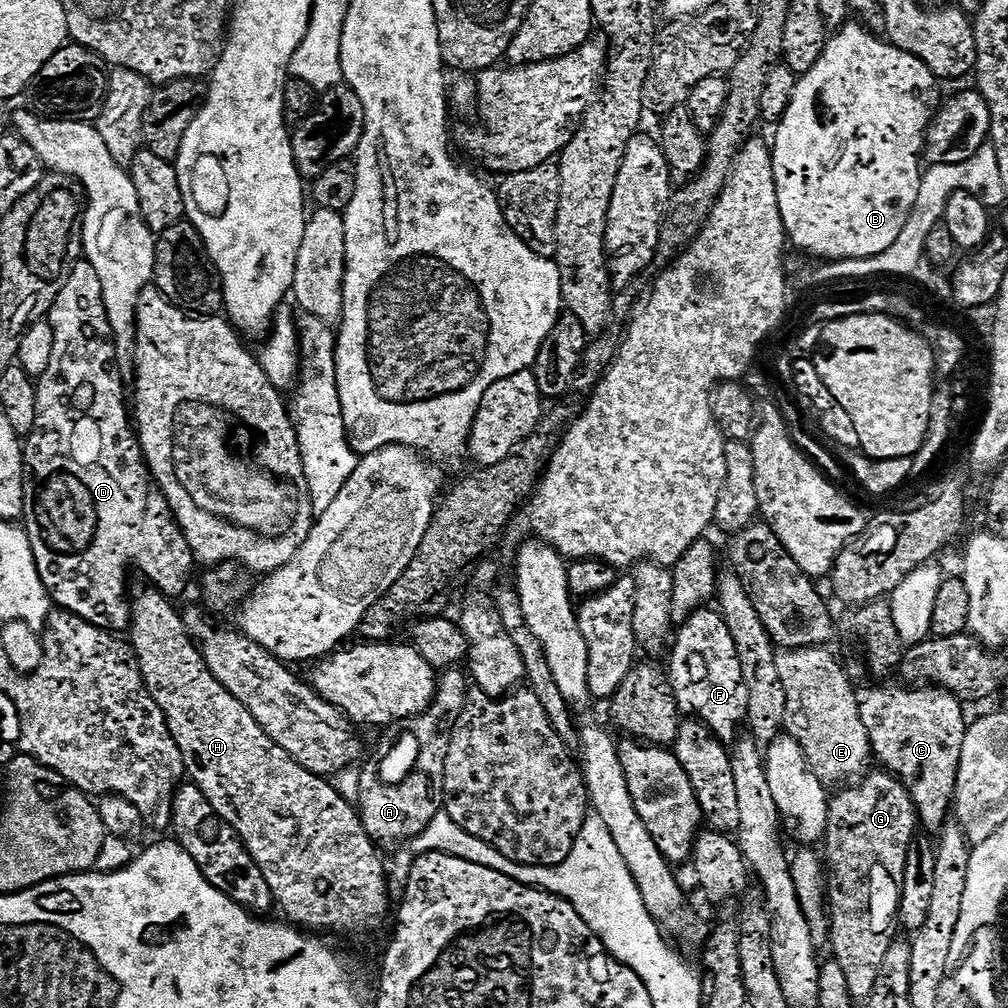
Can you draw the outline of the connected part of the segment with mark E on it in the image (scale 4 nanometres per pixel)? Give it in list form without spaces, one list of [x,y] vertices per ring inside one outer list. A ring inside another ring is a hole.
[[[824,646],[780,651],[784,660],[780,660],[778,676],[784,676],[782,684],[788,684],[787,735],[800,736],[802,750],[808,748],[805,756],[808,764],[824,785],[840,786],[845,782],[855,781],[855,776],[859,777],[868,768],[866,766],[868,760],[870,761],[870,745],[862,718],[859,717],[857,689],[852,688],[853,681],[845,665],[840,665]]]

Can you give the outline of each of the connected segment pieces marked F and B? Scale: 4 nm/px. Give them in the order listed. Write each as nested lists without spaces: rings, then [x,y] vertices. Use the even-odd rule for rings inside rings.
[[[703,607],[695,611],[683,625],[683,630],[696,630],[696,646],[684,646],[684,648],[696,648],[696,656],[670,656],[670,666],[672,666],[672,680],[670,687],[672,694],[676,698],[676,706],[685,717],[695,718],[700,723],[706,725],[708,729],[720,741],[732,742],[737,739],[736,731],[742,728],[748,715],[748,684],[743,681],[741,663],[738,662],[738,653],[734,646],[734,640],[727,622],[722,614],[714,608]],[[684,668],[692,668],[688,672],[688,677],[684,680]]]
[[[852,22],[841,32],[836,32],[834,38],[840,43],[839,53],[835,56],[834,62],[829,63],[828,69],[823,72],[817,68],[811,68],[806,78],[800,78],[796,89],[792,92],[792,101],[776,128],[776,144],[771,145],[772,169],[774,170],[774,182],[778,194],[778,206],[782,214],[784,230],[789,241],[792,240],[804,252],[812,256],[821,256],[819,259],[824,262],[835,262],[838,260],[868,260],[872,256],[882,254],[898,242],[898,234],[902,234],[902,226],[906,226],[906,218],[910,210],[914,210],[914,202],[918,198],[920,189],[920,177],[922,175],[922,151],[924,140],[910,140],[902,130],[894,124],[894,49],[896,47],[885,42],[879,35],[873,34],[863,23]],[[824,184],[820,192],[820,200],[808,200],[808,188],[816,192]]]

